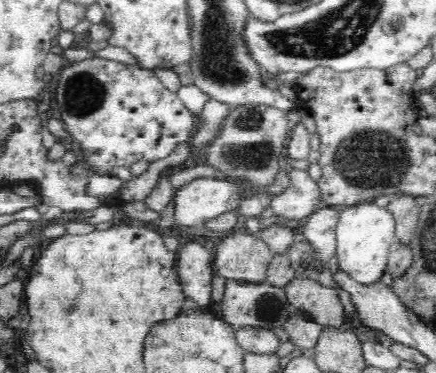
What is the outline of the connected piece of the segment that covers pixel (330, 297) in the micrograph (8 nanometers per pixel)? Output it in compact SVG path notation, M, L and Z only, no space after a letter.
M293 276L280 288L291 306L309 313L323 327L339 327L343 323L343 306L335 287L325 287L317 280Z

